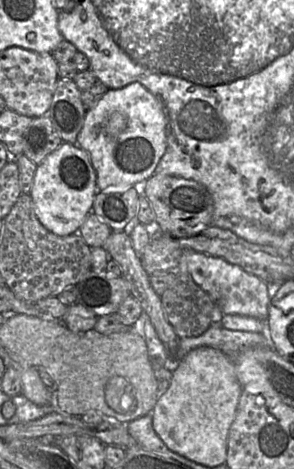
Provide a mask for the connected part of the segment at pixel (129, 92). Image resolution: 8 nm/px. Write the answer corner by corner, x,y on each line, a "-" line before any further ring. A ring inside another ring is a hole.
138,82
120,89
108,89
99,102
87,110
76,144
89,155
96,172
97,190
133,187
141,181
147,181
155,173
166,152
167,135
163,107
158,98
-
115,111
125,115
126,128
117,137
108,137
105,120

